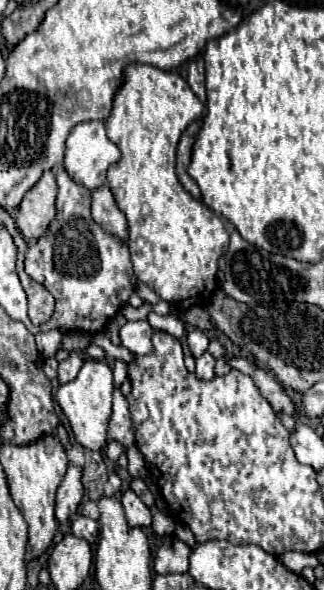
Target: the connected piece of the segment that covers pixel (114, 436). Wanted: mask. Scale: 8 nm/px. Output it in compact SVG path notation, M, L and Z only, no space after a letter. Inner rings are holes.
M114 386L114 412L108 426L108 440L120 440L124 448L132 448L136 444L128 402L126 396L120 392L120 386Z

